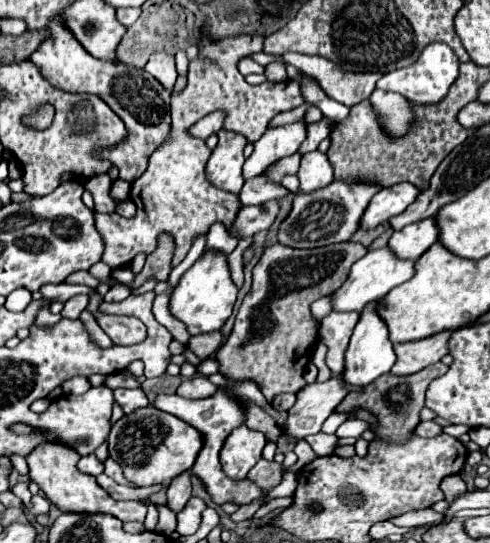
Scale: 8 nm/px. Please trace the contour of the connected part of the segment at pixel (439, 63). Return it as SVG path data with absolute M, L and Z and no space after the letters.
M433 42L431 46L427 46L423 50L423 54L419 56L419 60L415 64L403 68L403 70L393 70L393 72L385 74L377 82L377 88L397 92L417 104L433 104L433 102L439 102L441 98L445 98L451 82L455 82L455 78L457 78L457 68L459 68L459 60L457 60L455 52L449 46L445 46L443 42Z

